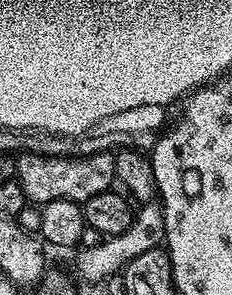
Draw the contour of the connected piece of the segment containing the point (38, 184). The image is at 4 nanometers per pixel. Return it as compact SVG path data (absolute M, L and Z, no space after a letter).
M25 153L16 158L17 171L16 181L20 183L25 192L26 198L30 202L37 201L38 206L47 204L55 199L67 199L83 203L87 199L91 199L93 195L99 195L103 191L107 191L114 184L117 172L115 171L115 157L109 153L93 153L90 157L86 155L50 155L51 157L40 157L37 153Z

